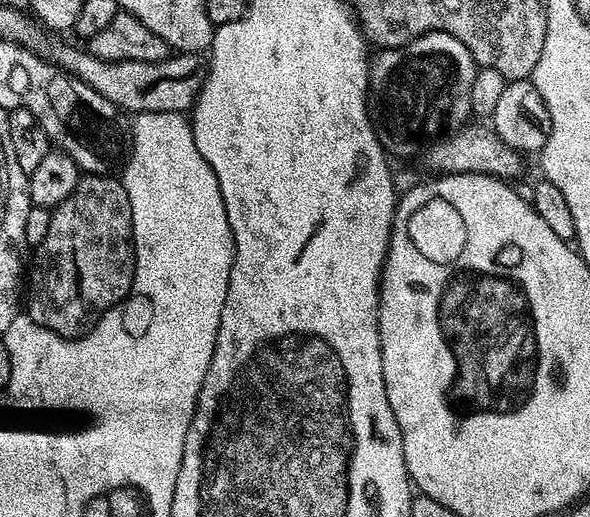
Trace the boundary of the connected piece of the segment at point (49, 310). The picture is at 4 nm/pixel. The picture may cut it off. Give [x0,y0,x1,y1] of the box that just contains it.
[24,173,136,339]

